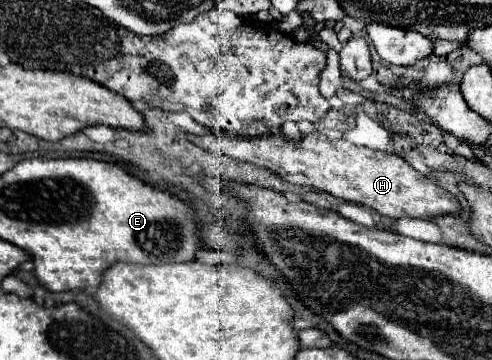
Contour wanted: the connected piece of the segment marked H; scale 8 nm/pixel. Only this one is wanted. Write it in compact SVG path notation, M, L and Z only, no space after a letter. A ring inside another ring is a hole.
M208 131L204 135L188 135L188 139L194 145L208 149L212 153L222 153L226 157L264 167L288 183L314 187L338 199L370 207L380 215L392 219L400 217L430 219L434 215L454 213L460 207L454 195L446 193L434 181L412 169L400 155L360 147L346 139L328 139L324 135L310 133L304 135L300 141L290 141L280 131L250 139L228 139Z

